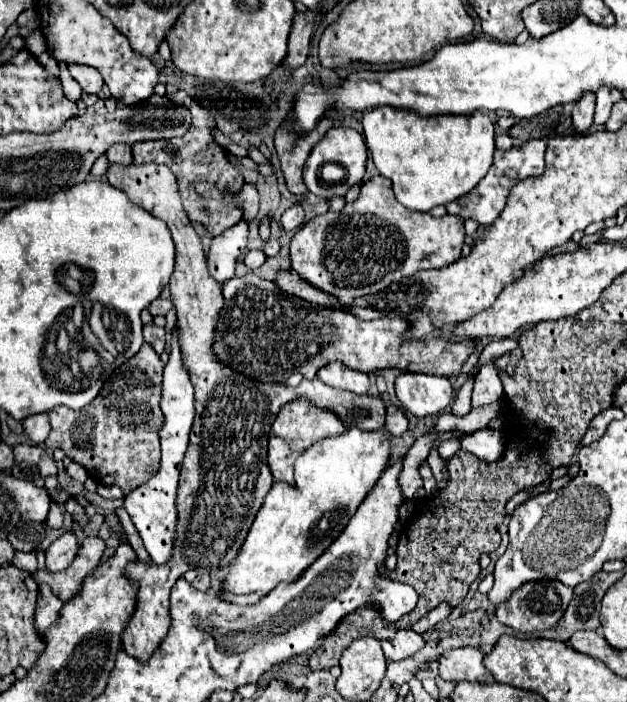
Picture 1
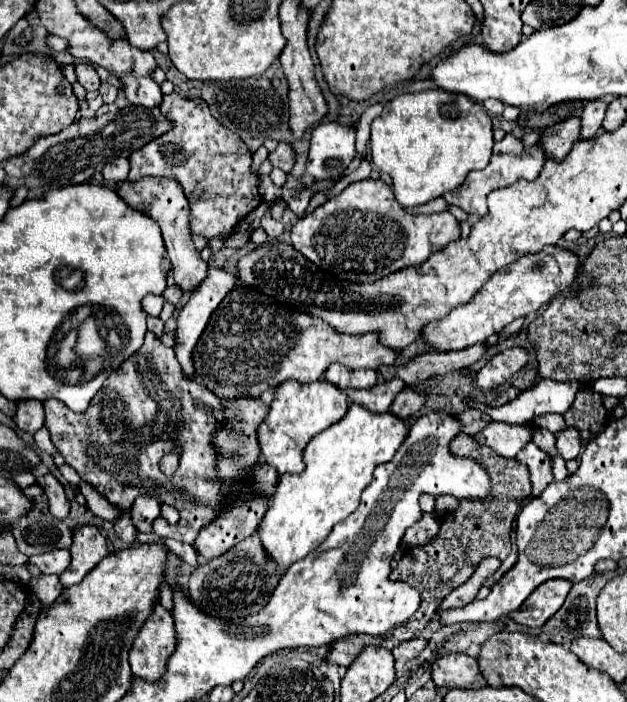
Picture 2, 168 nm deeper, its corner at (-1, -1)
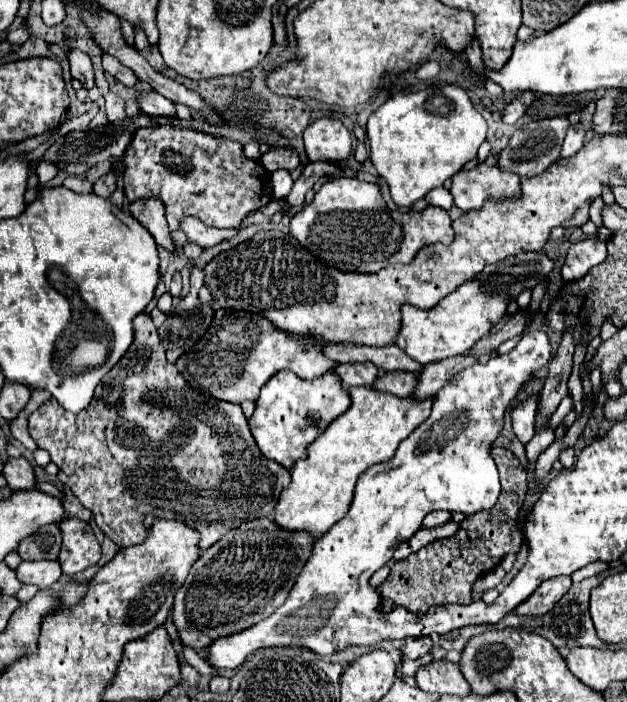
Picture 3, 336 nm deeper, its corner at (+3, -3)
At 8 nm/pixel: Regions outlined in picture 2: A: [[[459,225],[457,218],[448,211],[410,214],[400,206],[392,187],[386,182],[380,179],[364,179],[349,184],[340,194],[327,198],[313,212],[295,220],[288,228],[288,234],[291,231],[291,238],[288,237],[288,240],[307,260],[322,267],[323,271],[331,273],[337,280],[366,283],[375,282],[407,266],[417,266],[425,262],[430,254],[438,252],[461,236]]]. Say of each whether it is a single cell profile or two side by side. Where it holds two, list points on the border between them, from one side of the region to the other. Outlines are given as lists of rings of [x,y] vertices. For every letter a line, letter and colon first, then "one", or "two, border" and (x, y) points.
A: one

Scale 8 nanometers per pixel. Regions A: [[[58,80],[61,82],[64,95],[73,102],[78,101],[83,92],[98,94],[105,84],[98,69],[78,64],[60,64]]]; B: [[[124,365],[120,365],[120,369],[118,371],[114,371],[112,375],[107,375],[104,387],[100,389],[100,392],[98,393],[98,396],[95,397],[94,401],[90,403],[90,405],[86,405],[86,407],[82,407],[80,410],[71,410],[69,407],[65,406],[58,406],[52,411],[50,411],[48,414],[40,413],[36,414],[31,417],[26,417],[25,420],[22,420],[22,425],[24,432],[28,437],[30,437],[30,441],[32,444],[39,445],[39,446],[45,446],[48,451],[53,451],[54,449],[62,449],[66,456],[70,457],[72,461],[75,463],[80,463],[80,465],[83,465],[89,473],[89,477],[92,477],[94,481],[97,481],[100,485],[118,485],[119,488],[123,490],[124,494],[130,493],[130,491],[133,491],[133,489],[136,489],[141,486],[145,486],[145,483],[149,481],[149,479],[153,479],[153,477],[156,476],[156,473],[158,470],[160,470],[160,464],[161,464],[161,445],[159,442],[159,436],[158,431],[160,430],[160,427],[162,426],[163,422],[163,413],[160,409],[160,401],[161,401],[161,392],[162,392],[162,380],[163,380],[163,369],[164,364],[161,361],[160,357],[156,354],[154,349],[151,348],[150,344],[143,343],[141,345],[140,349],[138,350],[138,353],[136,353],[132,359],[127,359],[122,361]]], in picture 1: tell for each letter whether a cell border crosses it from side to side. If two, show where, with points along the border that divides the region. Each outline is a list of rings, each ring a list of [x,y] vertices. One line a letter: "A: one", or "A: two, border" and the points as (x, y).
A: two, border (67, 66), (69, 74), (83, 91)
B: two, border (48, 414), (50, 429), (44, 444)

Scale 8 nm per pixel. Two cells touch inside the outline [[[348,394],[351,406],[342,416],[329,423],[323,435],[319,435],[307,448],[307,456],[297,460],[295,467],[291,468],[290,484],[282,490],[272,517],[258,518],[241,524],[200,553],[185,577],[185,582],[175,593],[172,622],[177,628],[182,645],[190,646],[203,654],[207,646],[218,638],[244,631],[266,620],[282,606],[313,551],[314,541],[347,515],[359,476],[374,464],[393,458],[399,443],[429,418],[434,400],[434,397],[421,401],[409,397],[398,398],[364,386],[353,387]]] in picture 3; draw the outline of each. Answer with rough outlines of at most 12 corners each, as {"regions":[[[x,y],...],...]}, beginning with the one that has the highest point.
{"regions":[[[364,386],[291,468],[271,517],[314,541],[359,476],[429,418]],[[266,517],[202,551],[175,593],[182,645],[266,620],[313,551]]]}

